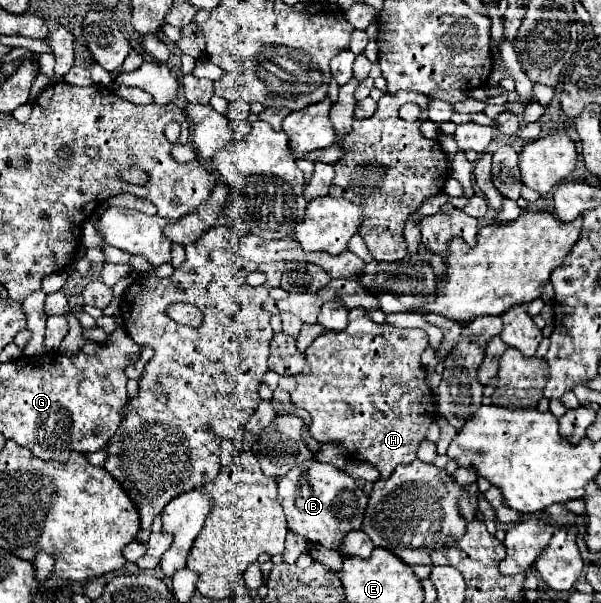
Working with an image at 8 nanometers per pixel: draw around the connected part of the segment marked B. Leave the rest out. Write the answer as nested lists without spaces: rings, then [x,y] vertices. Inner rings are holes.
[[[304,460],[286,476],[278,478],[278,502],[284,508],[290,532],[300,534],[312,544],[338,550],[342,558],[348,558],[350,554],[342,550],[342,542],[348,532],[362,528],[368,496],[336,466],[318,460]]]

